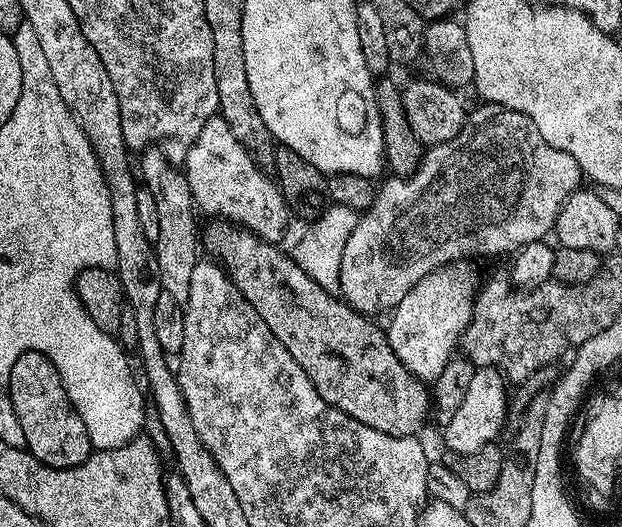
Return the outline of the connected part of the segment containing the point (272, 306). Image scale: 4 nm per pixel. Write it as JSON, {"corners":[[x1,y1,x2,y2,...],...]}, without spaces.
{"corners":[[223,219,209,220,209,225,202,229,202,245,222,262,228,277,238,287,240,294,247,299,262,315,266,327,274,337,298,359,298,367,310,375,310,383,338,411,358,419,358,423,366,423,366,427,374,427,383,433,389,433,395,437,411,437,419,434,424,420,429,419,433,412,433,394,429,386,415,377,394,355,394,351,388,342,388,334,372,322,371,316,359,313,353,309,347,301,341,299,336,293,328,293,302,267,295,256,286,254,280,250,279,244,264,241,251,233,249,229,241,229]]}

